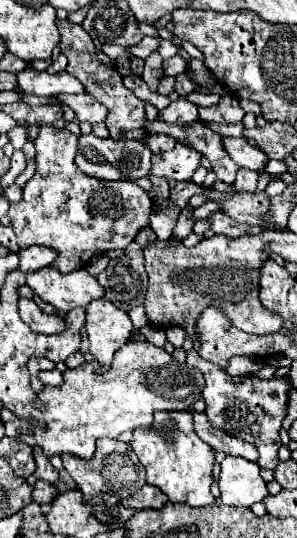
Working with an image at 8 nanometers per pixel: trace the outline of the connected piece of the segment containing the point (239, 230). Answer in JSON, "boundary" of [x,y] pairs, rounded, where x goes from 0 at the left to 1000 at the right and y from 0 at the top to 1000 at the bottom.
{"boundary":[[[721,394],[700,401],[700,413],[707,413],[707,428],[721,435],[754,435],[754,439],[774,439],[774,442],[795,442],[795,439],[828,439],[828,435],[869,435],[882,431],[875,420],[842,420],[842,416],[815,416],[774,401],[761,401],[754,394]]]}

